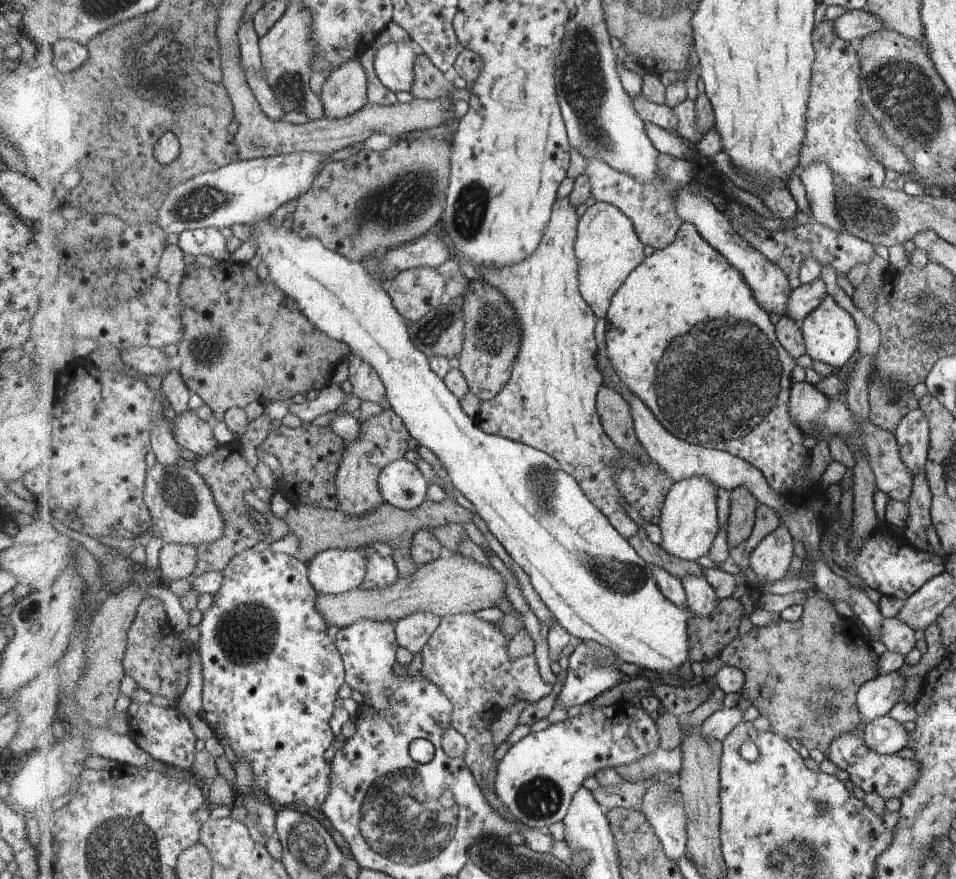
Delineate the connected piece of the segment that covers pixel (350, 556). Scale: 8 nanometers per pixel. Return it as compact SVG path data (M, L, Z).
M328 549L311 560L310 580L320 594L344 594L360 587L369 562L359 549Z

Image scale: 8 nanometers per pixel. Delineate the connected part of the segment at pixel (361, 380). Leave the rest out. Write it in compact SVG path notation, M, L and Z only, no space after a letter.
M359 356L351 357L349 362L348 380L353 388L352 393L361 401L379 405L387 397L385 384L375 368Z

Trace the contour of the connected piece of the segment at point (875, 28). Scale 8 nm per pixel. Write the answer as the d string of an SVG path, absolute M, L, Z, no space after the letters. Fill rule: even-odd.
M849 10L834 20L835 34L845 42L859 43L863 38L885 29L879 16L864 10Z

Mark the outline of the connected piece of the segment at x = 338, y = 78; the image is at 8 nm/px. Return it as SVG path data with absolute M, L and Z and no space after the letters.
M358 58L331 72L322 85L322 104L329 119L348 118L369 102L367 74Z

